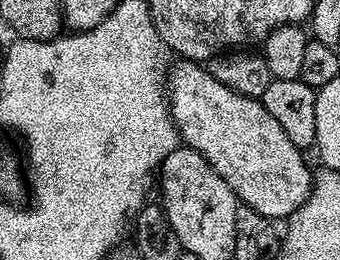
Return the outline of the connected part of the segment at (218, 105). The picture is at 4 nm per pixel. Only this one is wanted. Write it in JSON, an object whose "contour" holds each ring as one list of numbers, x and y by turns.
{"contour":[[180,60,169,69,166,75,166,93,168,110,172,113,172,123,180,133,180,141,189,150,197,150,208,163,216,169,218,176,226,180,226,184,235,192,243,205,254,208,262,216,273,220,287,220,293,212,302,208,312,192,313,171,308,171,304,163,305,151,299,150,282,132,278,120,266,112,259,98,239,94,222,84,201,63]]}

